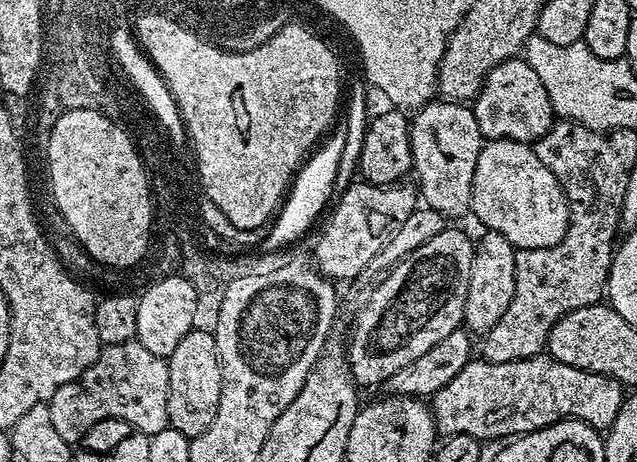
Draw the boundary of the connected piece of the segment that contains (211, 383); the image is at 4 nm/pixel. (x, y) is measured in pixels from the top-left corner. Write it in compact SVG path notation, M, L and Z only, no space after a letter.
M213 330L188 332L168 357L168 426L188 440L208 433L216 421L216 409L220 409L221 388L222 370Z

